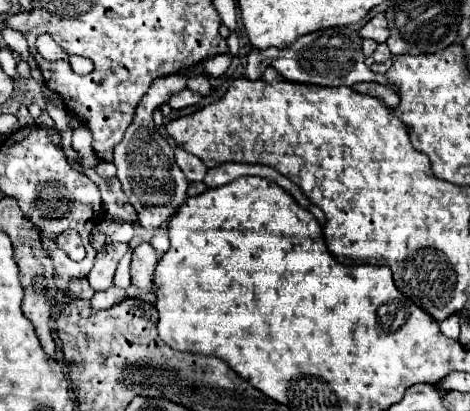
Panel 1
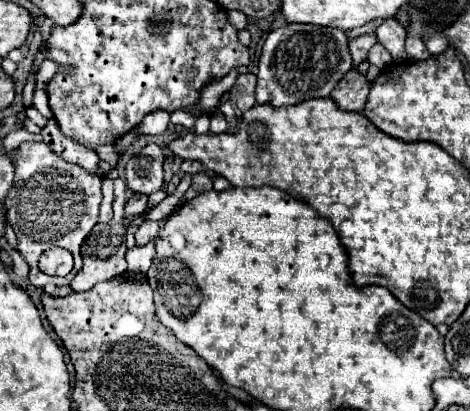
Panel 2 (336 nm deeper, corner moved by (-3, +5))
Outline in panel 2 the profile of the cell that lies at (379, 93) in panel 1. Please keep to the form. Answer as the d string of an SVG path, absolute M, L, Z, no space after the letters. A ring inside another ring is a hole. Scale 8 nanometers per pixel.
M358 70L348 72L348 76L344 76L344 80L340 80L340 84L332 90L330 98L342 108L342 110L352 110L352 112L362 112L366 106L366 98L368 98L368 90L370 90L370 82L364 74L360 74Z

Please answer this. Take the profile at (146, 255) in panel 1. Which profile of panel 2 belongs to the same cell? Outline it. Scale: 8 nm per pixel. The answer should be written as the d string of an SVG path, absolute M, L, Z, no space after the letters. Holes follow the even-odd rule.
M144 220L144 222L138 226L136 234L134 234L136 244L138 244L138 246L146 246L150 240L154 240L154 238L158 236L158 230L160 230L158 222L154 222L154 220Z

